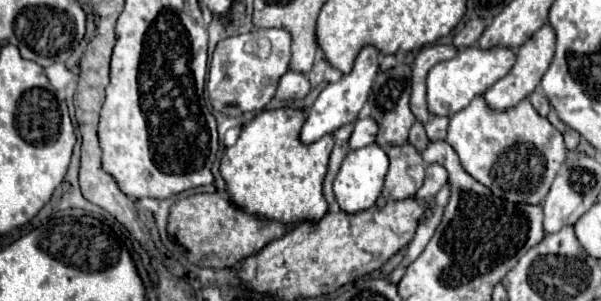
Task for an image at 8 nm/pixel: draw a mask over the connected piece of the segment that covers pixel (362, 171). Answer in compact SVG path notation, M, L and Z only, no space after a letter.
M370 144L360 150L350 150L334 180L334 196L336 196L340 210L346 214L356 214L356 212L372 208L382 192L386 170L388 170L388 156L384 154L380 146Z

